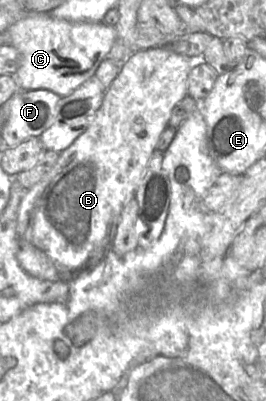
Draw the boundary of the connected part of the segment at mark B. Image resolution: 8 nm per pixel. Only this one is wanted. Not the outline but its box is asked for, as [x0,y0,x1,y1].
[16,47,198,280]

